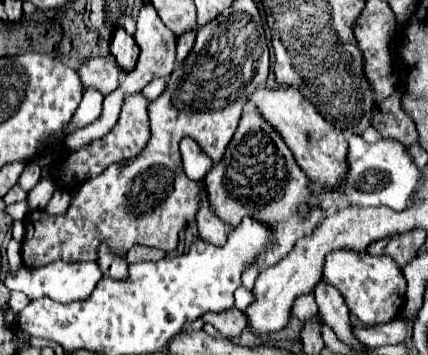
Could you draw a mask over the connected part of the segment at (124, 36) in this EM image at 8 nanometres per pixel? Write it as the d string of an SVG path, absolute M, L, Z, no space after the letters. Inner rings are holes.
M114 29L112 33L112 41L110 41L110 53L116 57L116 63L120 67L124 67L124 71L130 71L134 67L134 63L138 61L138 45L136 41L124 31L124 29Z

